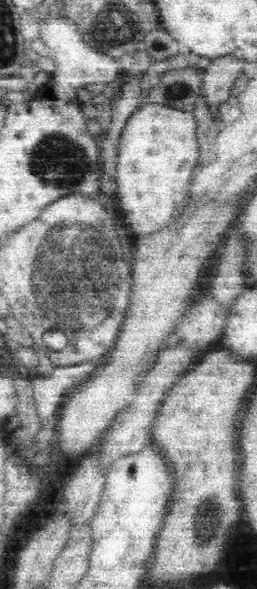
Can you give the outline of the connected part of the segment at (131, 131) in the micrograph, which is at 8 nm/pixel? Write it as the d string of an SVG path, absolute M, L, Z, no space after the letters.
M144 102L127 118L119 133L121 139L111 181L115 205L133 235L149 235L171 223L197 161L195 133L195 120L188 111L161 104Z

